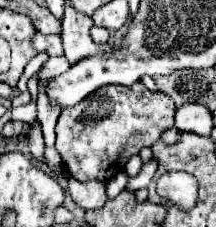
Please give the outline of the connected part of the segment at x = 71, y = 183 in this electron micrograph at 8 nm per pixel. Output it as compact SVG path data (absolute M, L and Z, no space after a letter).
M72 178L72 180L68 180L68 192L70 192L72 200L84 210L102 208L102 204L106 204L106 200L108 200L106 184L102 184L102 182L78 182Z

